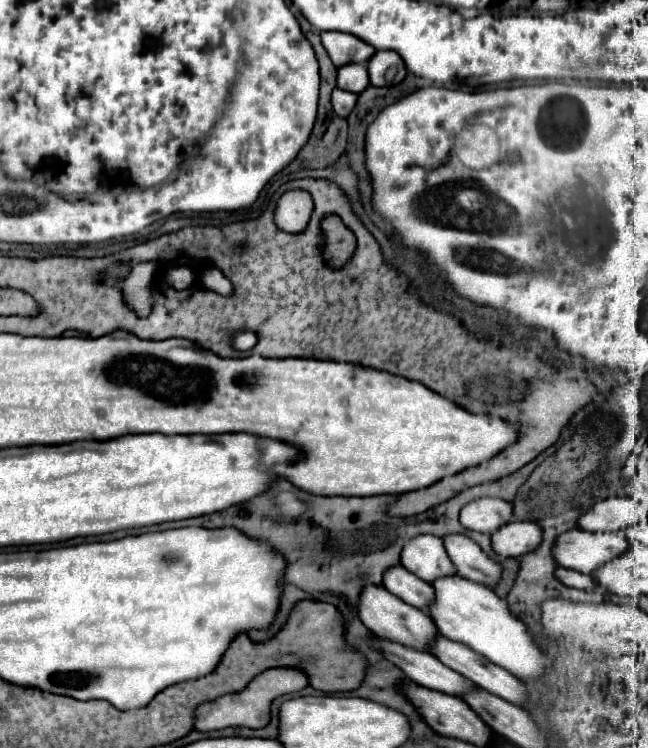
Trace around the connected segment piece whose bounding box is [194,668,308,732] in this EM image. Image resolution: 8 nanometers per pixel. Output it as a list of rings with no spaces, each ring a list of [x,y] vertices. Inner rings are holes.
[[[272,668],[262,672],[260,676],[252,678],[252,682],[236,692],[236,694],[224,694],[216,700],[200,704],[194,712],[194,730],[200,732],[212,732],[212,730],[222,730],[228,726],[246,726],[246,728],[264,728],[270,722],[270,704],[274,698],[290,692],[298,692],[306,688],[308,678],[304,672],[294,670],[294,668]]]

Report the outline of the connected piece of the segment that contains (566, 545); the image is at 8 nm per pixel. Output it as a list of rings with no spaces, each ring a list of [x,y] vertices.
[[[572,528],[556,538],[552,552],[562,568],[570,568],[582,574],[592,574],[596,568],[608,560],[624,554],[628,550],[628,540],[624,534],[616,532],[588,532],[582,528]]]

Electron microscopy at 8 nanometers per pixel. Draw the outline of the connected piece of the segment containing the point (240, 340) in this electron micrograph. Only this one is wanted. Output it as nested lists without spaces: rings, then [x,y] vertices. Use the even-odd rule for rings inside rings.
[[[248,330],[240,331],[232,336],[232,348],[238,348],[240,352],[254,348],[256,342],[258,342],[256,334]]]

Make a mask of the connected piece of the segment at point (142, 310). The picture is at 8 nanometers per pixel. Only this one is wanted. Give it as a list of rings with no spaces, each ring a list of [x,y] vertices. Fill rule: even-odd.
[[[154,262],[136,264],[136,266],[132,266],[132,272],[122,286],[128,304],[134,308],[134,311],[140,317],[147,317],[151,311],[152,300],[150,300],[148,292],[150,292],[154,272],[156,272]]]

